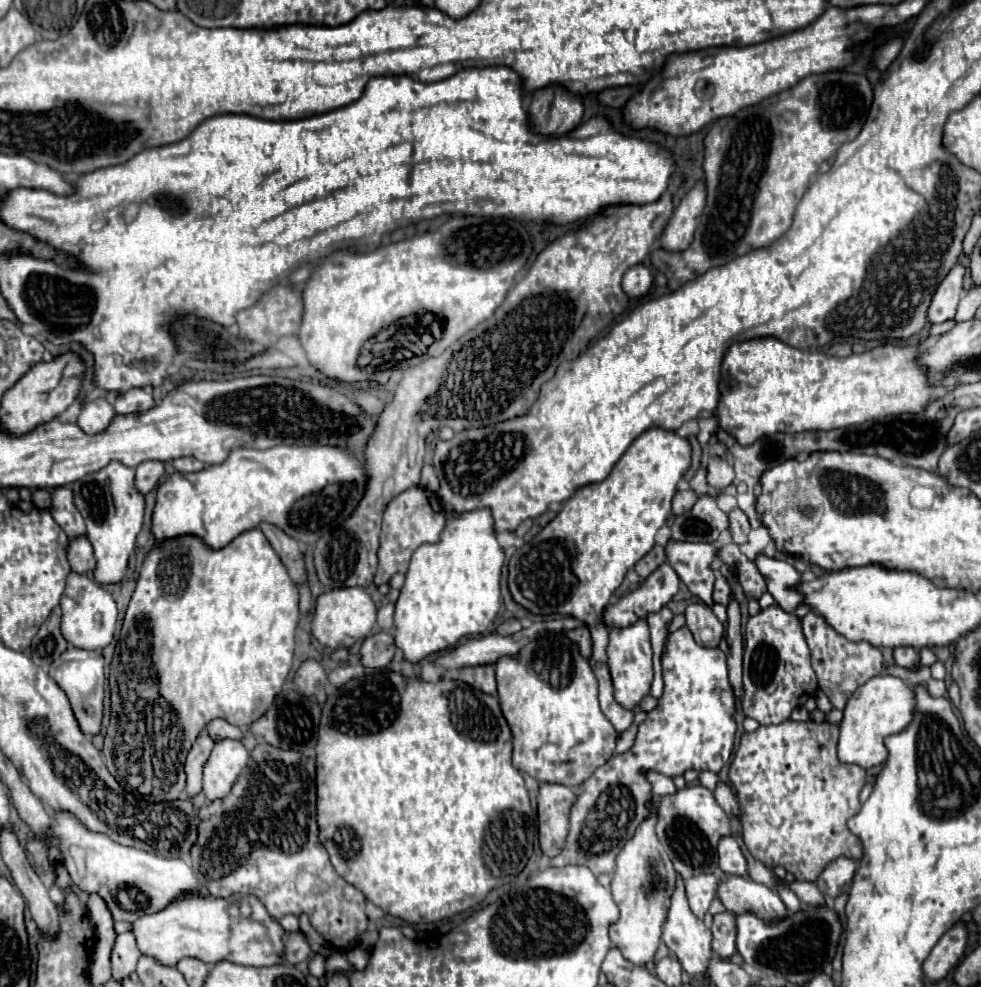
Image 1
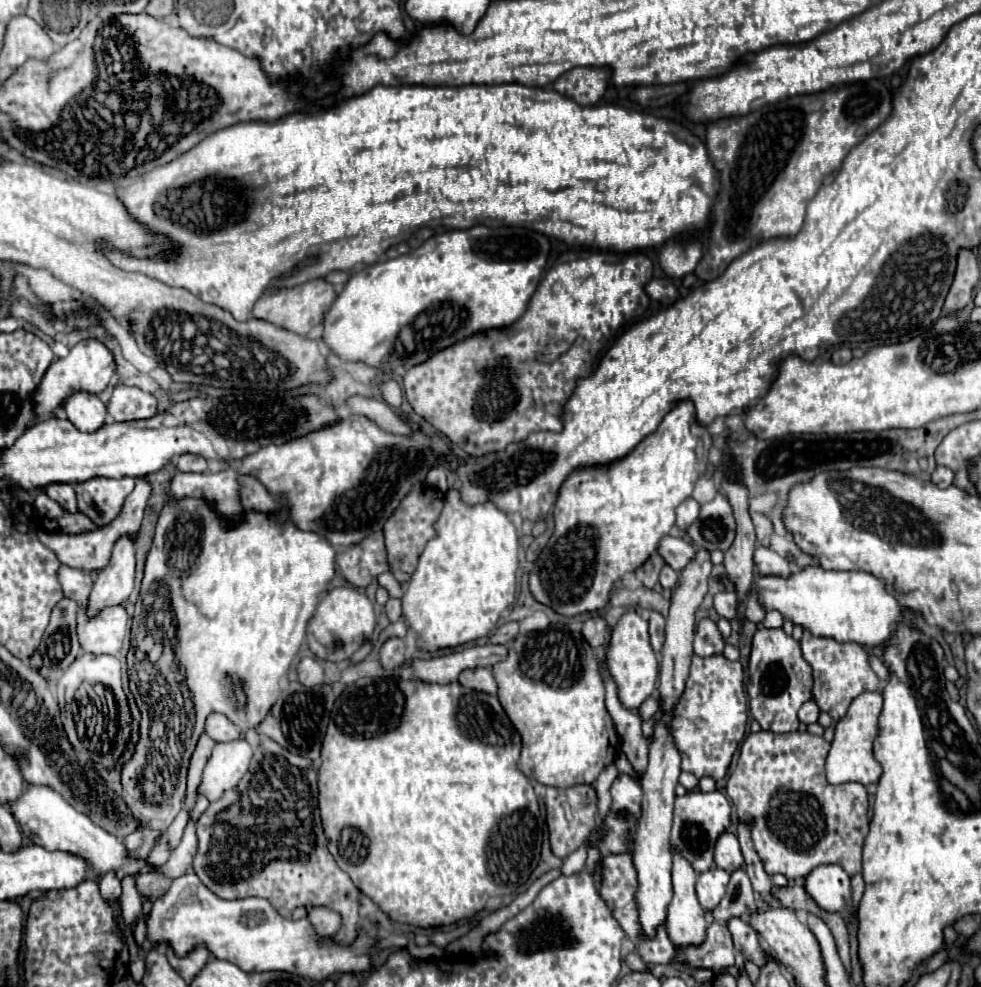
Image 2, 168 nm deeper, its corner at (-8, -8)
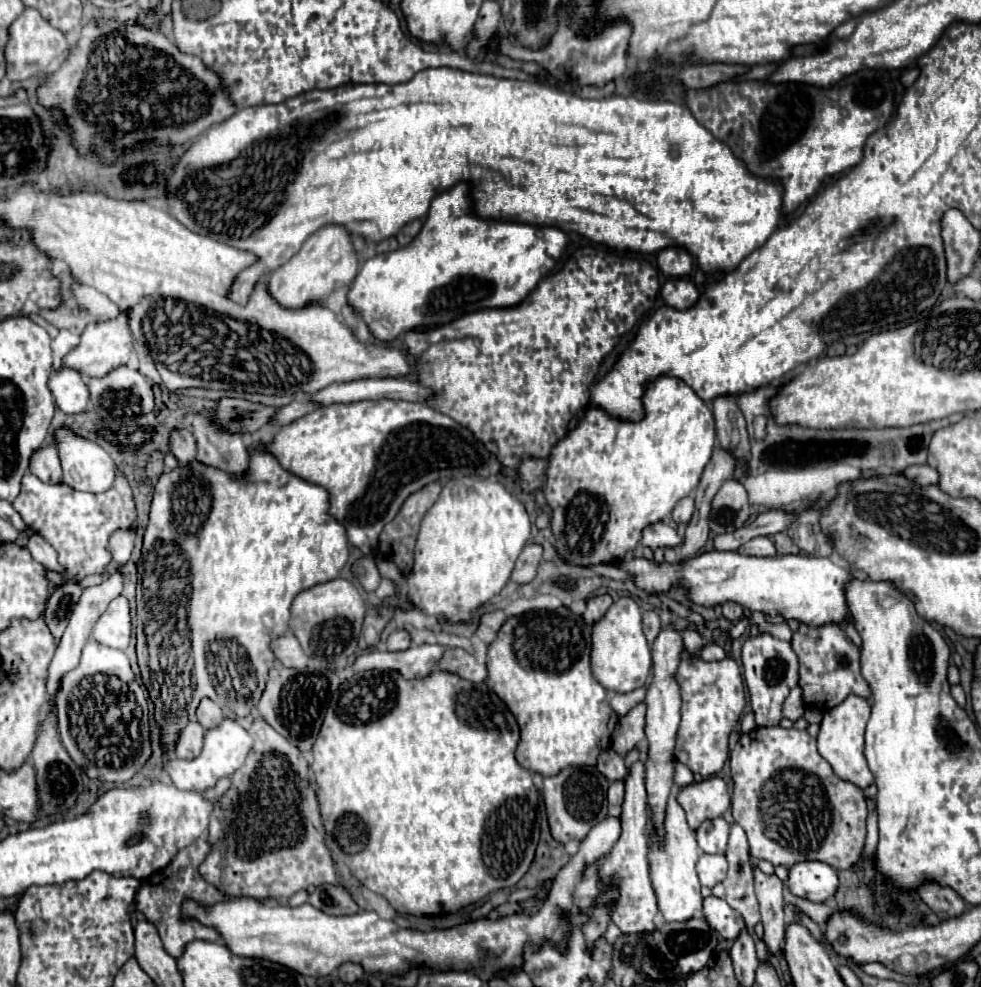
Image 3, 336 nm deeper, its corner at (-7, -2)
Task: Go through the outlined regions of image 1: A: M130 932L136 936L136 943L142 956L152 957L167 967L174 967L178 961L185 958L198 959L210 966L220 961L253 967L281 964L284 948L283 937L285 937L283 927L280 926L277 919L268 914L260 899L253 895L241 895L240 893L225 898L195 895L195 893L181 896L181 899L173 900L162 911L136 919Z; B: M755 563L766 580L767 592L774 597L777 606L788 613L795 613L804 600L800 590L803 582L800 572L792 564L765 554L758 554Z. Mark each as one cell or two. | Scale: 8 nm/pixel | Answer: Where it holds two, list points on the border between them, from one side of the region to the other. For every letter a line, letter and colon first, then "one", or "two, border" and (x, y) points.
A: one
B: one

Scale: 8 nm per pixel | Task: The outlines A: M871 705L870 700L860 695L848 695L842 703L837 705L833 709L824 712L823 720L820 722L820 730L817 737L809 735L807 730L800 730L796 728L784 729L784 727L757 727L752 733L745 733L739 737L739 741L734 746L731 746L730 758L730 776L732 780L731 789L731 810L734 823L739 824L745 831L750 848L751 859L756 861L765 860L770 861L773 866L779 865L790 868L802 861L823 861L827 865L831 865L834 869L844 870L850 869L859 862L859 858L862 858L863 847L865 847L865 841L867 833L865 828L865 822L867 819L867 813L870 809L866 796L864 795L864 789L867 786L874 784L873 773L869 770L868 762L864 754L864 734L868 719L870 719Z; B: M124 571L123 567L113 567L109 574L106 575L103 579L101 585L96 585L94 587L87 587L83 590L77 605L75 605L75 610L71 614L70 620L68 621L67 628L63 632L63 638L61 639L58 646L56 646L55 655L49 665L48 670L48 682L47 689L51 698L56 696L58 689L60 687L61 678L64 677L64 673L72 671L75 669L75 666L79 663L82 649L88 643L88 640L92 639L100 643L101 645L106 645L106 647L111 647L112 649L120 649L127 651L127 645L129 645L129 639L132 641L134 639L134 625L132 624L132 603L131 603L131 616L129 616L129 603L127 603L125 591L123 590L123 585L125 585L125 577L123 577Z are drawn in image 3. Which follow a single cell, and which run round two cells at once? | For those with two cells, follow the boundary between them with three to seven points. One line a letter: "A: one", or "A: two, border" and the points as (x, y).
A: two, border (816, 737), (816, 750), (831, 769), (840, 778), (850, 780), (863, 789)
B: two, border (124, 593), (119, 594), (102, 612), (92, 626), (91, 638)

